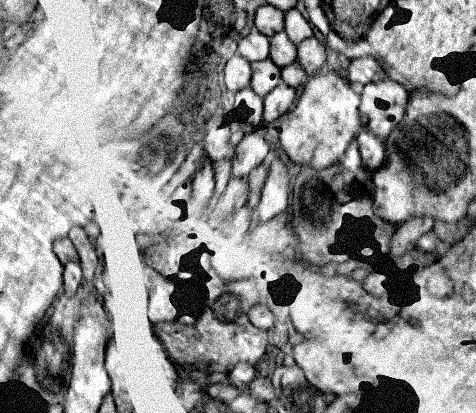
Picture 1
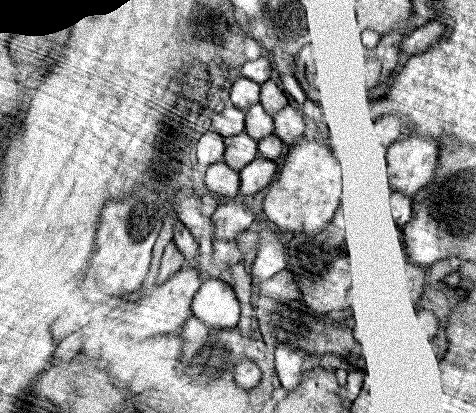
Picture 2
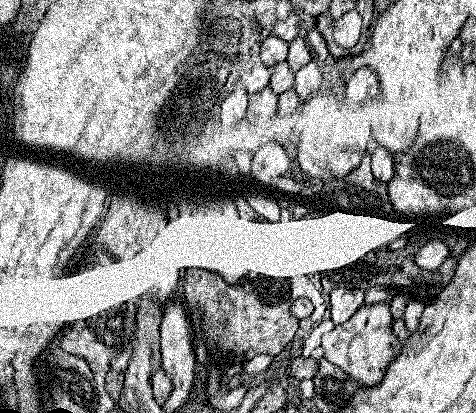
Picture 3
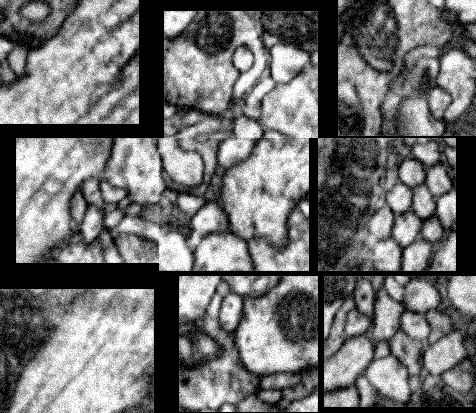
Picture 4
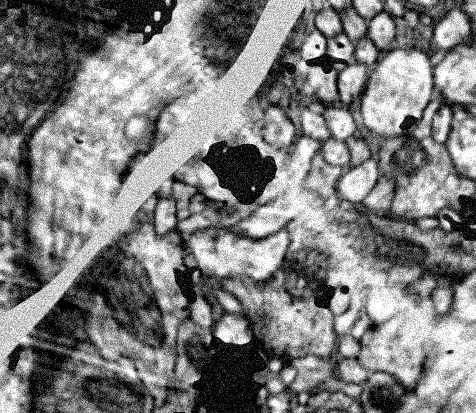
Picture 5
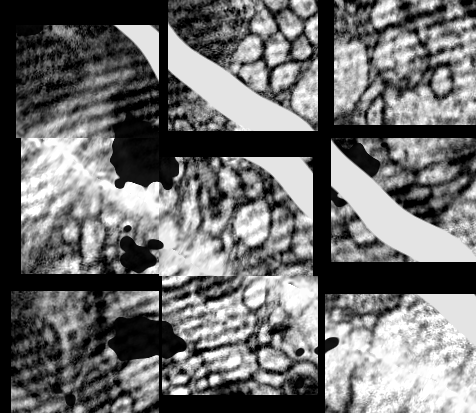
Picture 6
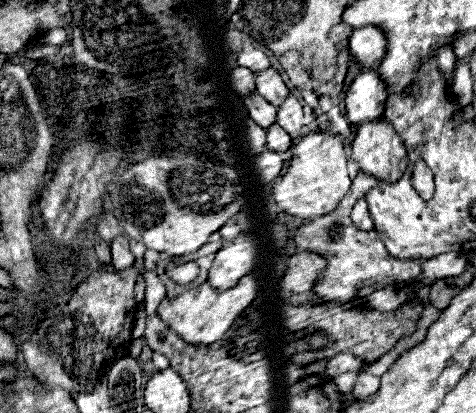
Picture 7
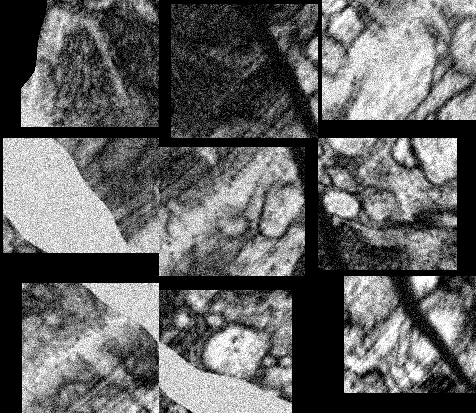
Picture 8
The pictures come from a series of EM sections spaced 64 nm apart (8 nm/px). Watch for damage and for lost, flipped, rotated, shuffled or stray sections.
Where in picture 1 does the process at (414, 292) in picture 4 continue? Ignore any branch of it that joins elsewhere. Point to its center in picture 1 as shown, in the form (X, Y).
(248, 155)

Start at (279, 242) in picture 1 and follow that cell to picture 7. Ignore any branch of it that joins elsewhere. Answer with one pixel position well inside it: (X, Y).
(306, 268)

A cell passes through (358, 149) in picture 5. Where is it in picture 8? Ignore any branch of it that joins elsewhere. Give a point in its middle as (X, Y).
(341, 176)

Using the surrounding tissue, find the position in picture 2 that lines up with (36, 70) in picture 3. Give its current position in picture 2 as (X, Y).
(33, 138)

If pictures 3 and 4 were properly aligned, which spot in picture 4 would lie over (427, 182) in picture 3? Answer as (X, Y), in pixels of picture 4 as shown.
(276, 330)

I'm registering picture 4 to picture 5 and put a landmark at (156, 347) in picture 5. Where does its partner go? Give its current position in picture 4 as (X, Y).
(380, 69)

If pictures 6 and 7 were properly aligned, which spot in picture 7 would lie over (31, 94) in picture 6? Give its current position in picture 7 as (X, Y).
(60, 107)

